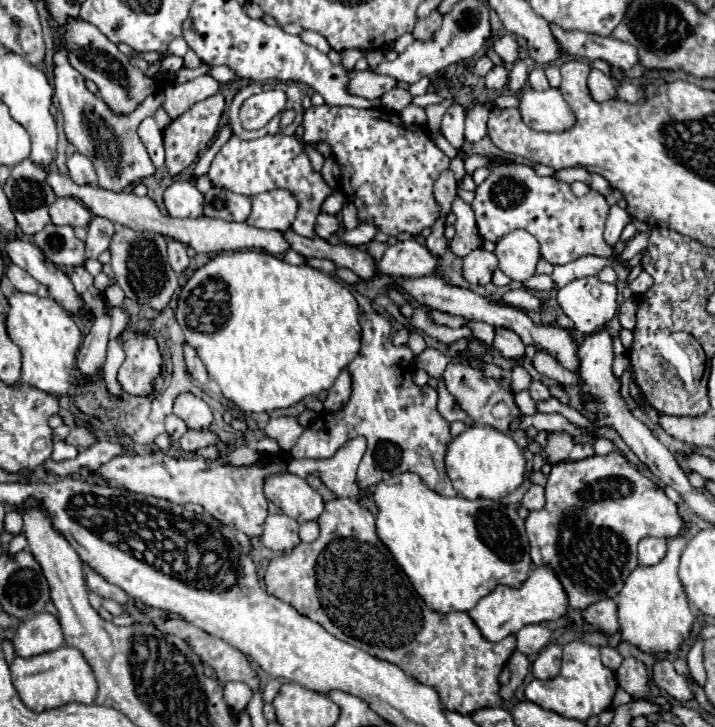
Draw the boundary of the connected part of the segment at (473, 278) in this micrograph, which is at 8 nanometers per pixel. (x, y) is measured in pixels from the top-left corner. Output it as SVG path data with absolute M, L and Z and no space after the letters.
M478 247L474 251L470 251L466 257L464 257L464 267L462 267L462 273L464 273L464 279L468 283L480 283L480 285L486 285L490 283L492 279L492 271L498 267L498 259L494 253Z

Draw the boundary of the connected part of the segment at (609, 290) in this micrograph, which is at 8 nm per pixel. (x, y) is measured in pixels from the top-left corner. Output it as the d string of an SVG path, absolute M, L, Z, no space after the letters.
M588 276L558 289L556 297L562 311L582 333L594 333L616 315L616 287Z

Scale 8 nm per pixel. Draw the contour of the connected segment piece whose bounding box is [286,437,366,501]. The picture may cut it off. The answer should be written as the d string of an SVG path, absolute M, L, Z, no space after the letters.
M356 437L350 439L336 455L328 459L286 459L286 471L306 479L308 475L316 475L322 483L334 491L338 497L358 499L360 487L356 485L356 469L360 463L358 455L350 455L350 449L366 449L366 439Z

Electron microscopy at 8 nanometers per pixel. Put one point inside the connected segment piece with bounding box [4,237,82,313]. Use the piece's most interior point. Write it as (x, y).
(22, 252)

